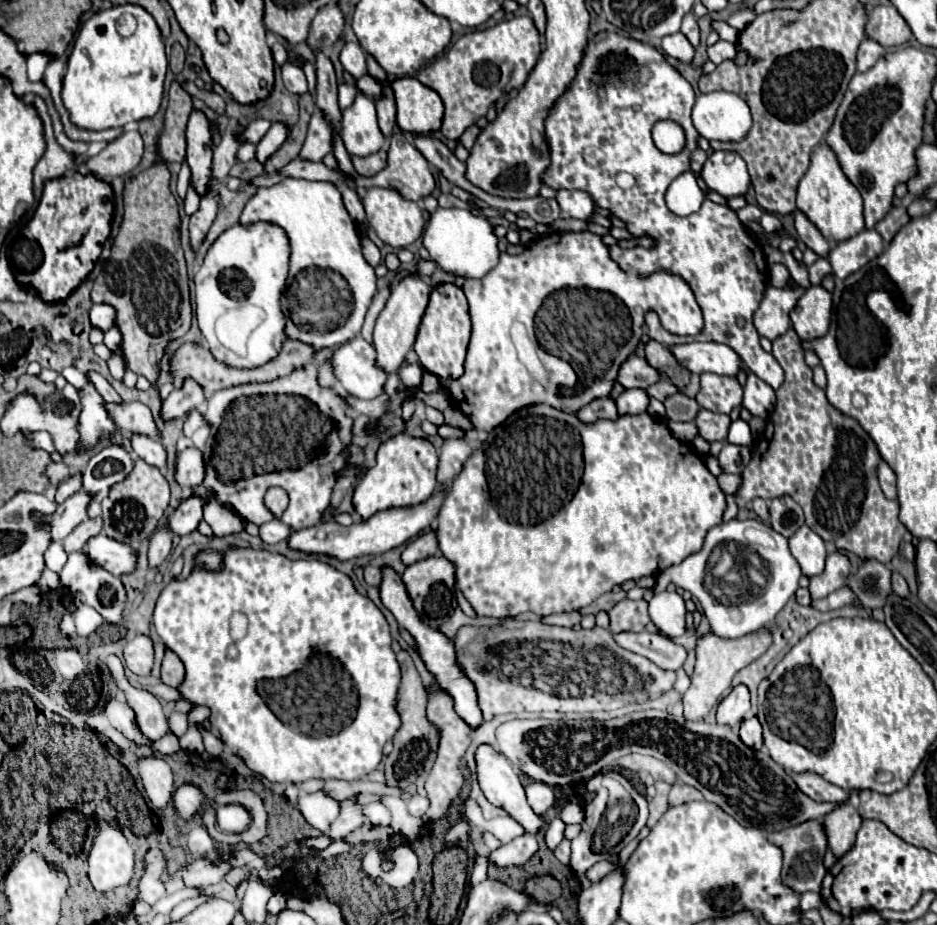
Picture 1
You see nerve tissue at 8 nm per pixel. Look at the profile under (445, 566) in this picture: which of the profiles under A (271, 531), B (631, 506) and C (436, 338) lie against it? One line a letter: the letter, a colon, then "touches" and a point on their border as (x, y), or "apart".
A: apart
B: touches (455, 567)
C: apart

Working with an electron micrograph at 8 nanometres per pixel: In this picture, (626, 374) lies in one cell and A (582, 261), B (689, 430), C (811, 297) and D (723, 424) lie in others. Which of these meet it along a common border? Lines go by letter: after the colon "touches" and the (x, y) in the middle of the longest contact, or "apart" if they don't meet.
A: touches (622, 364)
B: apart
C: apart
D: apart

